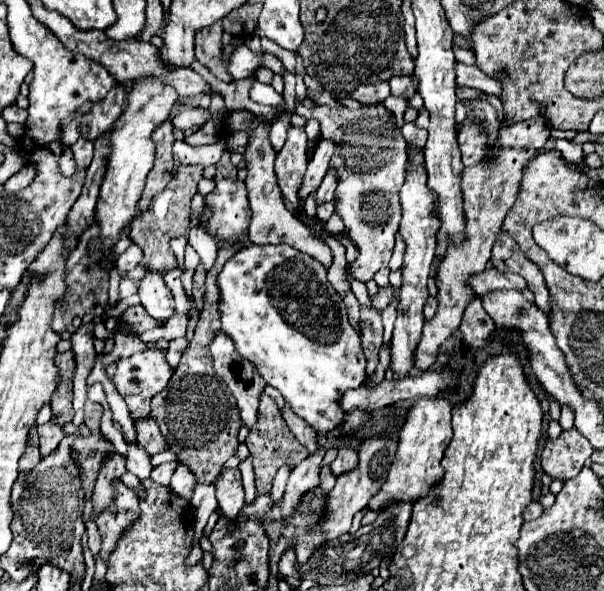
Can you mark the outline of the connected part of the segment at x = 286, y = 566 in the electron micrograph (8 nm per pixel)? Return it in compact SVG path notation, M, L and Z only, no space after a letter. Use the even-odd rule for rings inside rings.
M287 547L281 555L279 561L279 571L281 575L293 575L293 547Z

